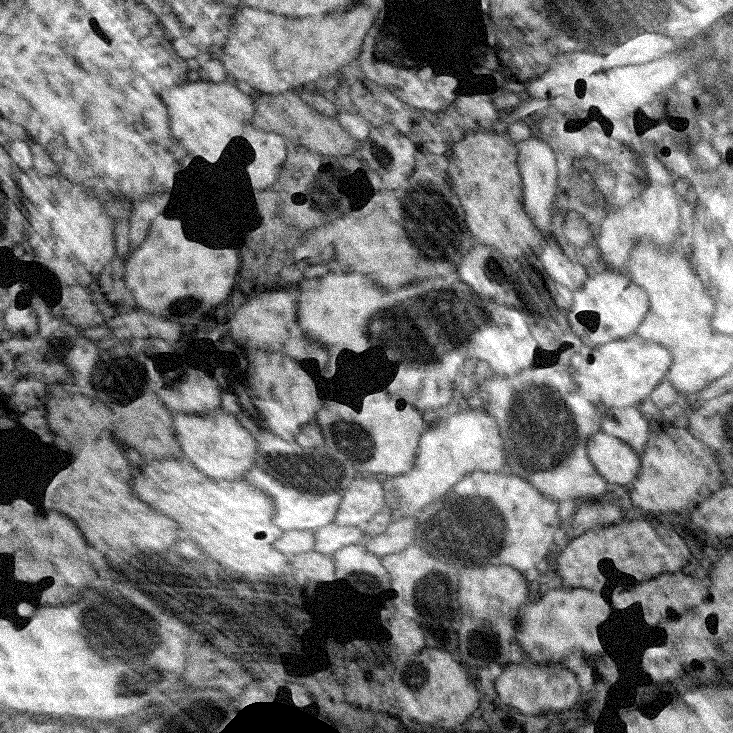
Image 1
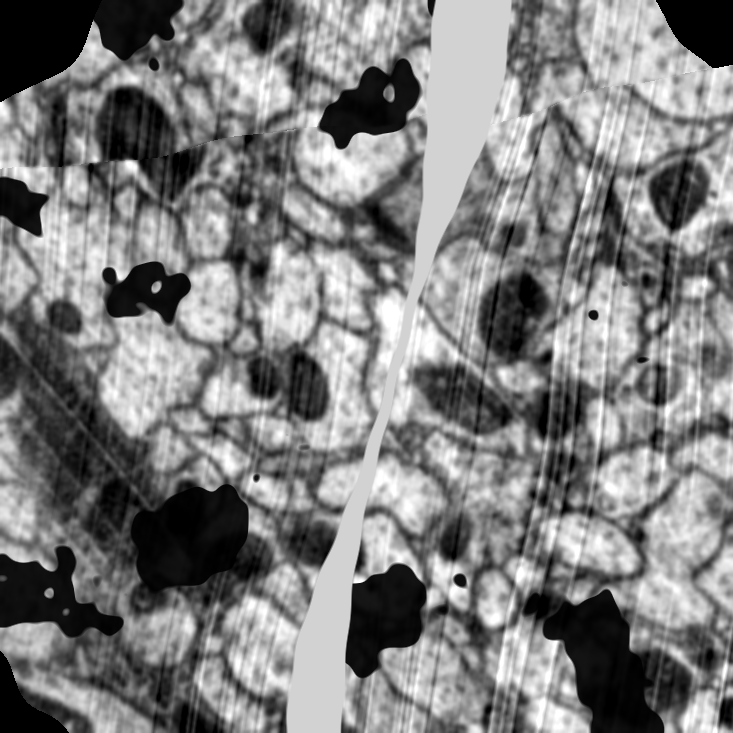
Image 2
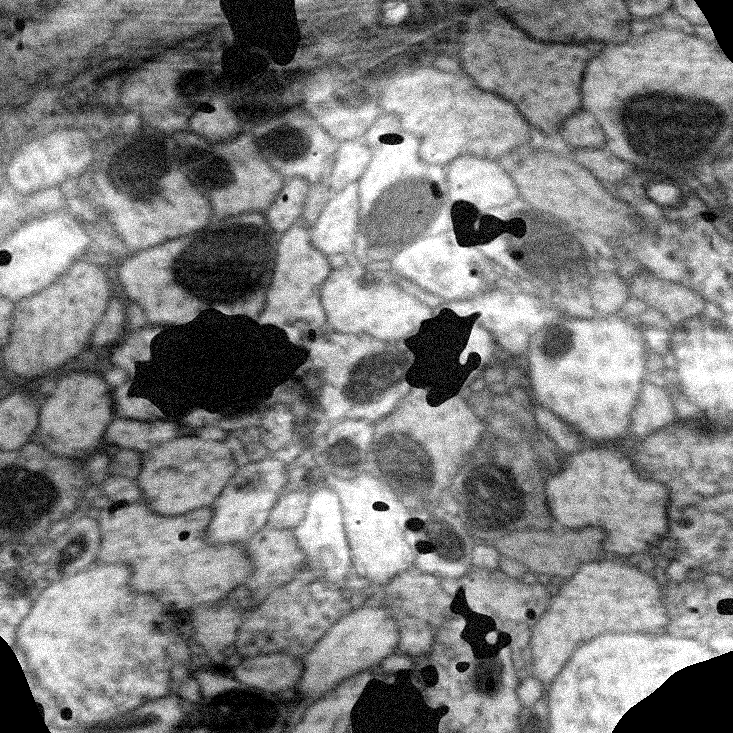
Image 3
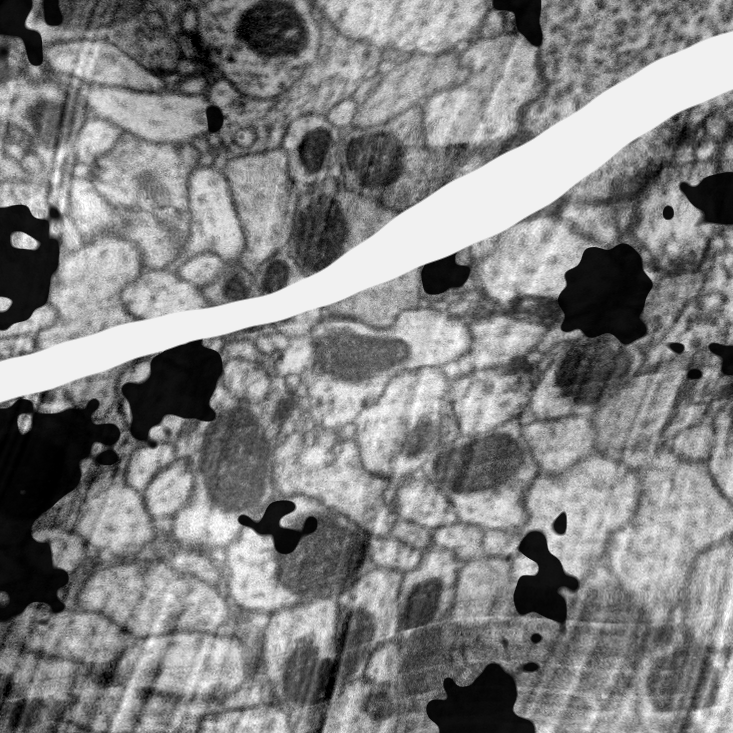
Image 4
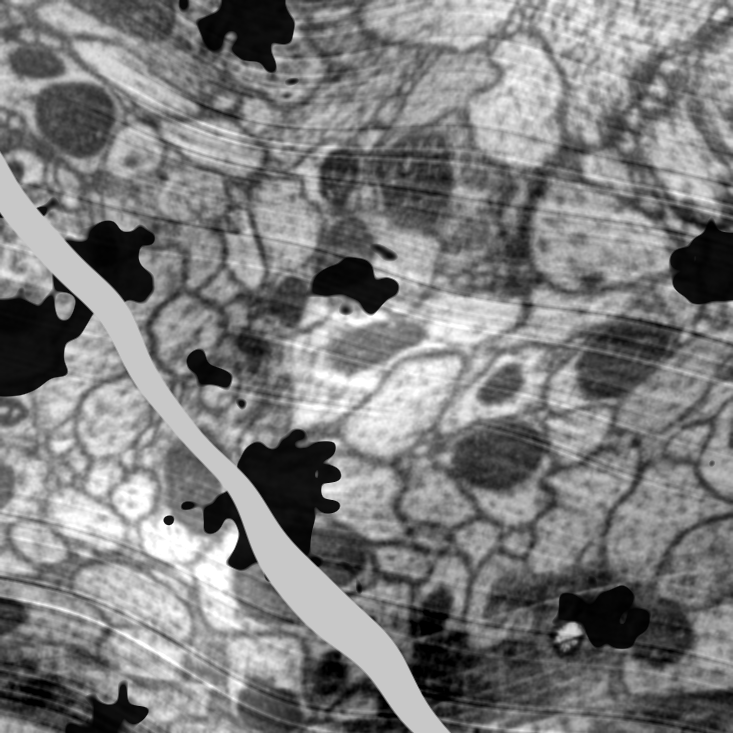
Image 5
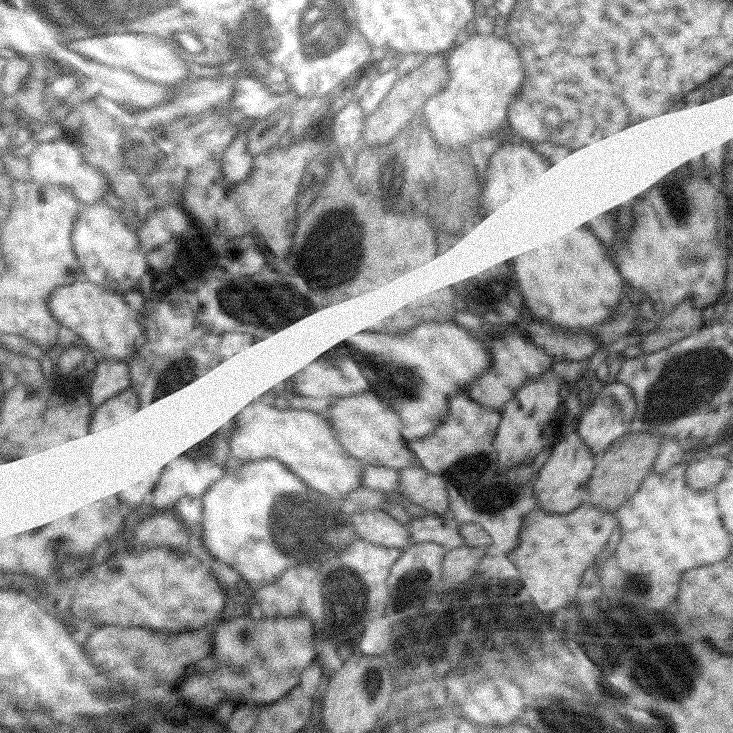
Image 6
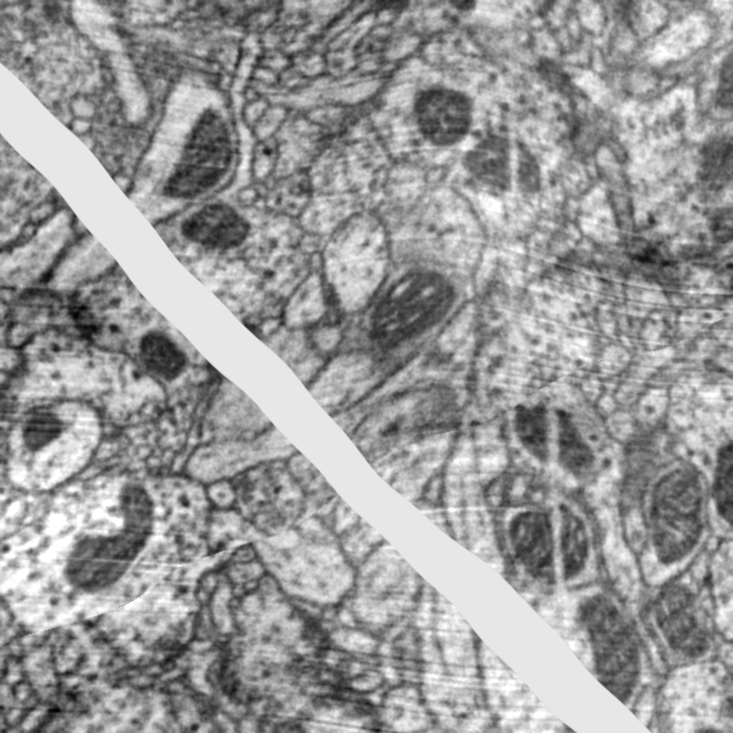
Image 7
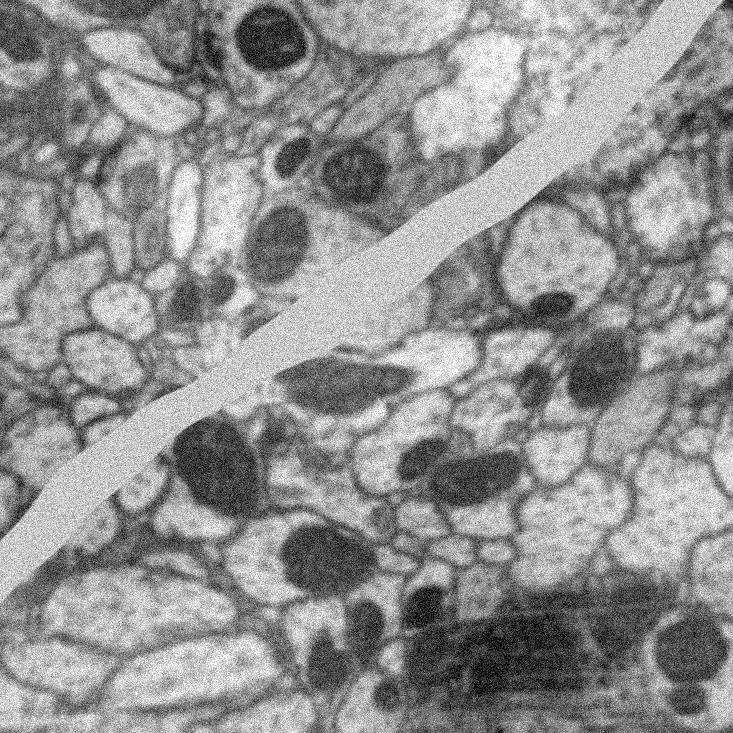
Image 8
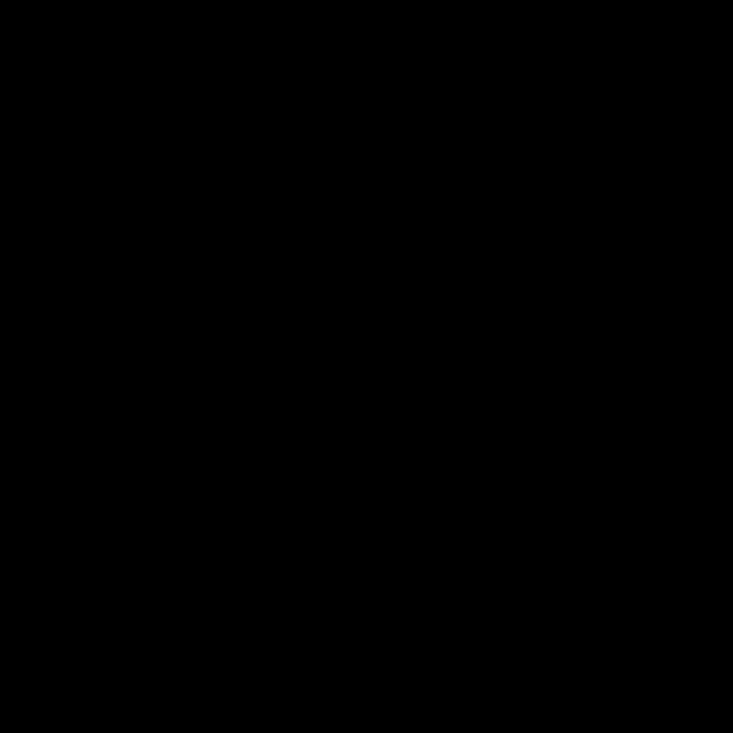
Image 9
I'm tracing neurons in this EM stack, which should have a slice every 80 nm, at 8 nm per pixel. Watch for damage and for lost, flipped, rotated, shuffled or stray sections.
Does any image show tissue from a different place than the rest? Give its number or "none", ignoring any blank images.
7

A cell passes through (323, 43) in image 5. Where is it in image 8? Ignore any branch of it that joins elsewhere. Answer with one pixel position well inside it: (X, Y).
(326, 83)

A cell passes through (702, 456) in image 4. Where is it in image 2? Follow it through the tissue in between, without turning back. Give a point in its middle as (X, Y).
(78, 189)

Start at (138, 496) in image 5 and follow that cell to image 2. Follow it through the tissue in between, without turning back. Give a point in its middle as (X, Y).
(495, 601)

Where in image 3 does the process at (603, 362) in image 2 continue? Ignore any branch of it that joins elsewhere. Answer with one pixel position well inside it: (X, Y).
(376, 525)

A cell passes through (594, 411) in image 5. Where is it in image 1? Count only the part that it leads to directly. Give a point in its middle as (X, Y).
(216, 446)

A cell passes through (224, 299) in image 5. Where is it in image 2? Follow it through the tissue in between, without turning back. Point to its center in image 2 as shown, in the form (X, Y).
(602, 426)

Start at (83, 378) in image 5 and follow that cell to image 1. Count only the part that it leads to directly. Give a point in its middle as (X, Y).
(680, 314)

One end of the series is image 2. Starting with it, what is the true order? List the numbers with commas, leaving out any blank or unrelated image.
2, 6, 1, 8, 4, 3, 5

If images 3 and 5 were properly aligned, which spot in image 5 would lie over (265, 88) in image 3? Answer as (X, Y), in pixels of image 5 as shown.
(440, 671)

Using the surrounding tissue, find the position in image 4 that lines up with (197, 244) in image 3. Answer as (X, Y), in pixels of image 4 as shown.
(314, 590)

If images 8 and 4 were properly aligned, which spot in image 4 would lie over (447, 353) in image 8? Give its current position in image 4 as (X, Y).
(429, 332)

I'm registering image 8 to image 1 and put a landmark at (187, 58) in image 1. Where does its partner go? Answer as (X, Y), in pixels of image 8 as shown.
(498, 4)

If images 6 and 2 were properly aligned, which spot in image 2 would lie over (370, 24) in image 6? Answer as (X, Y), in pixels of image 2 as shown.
(635, 150)

